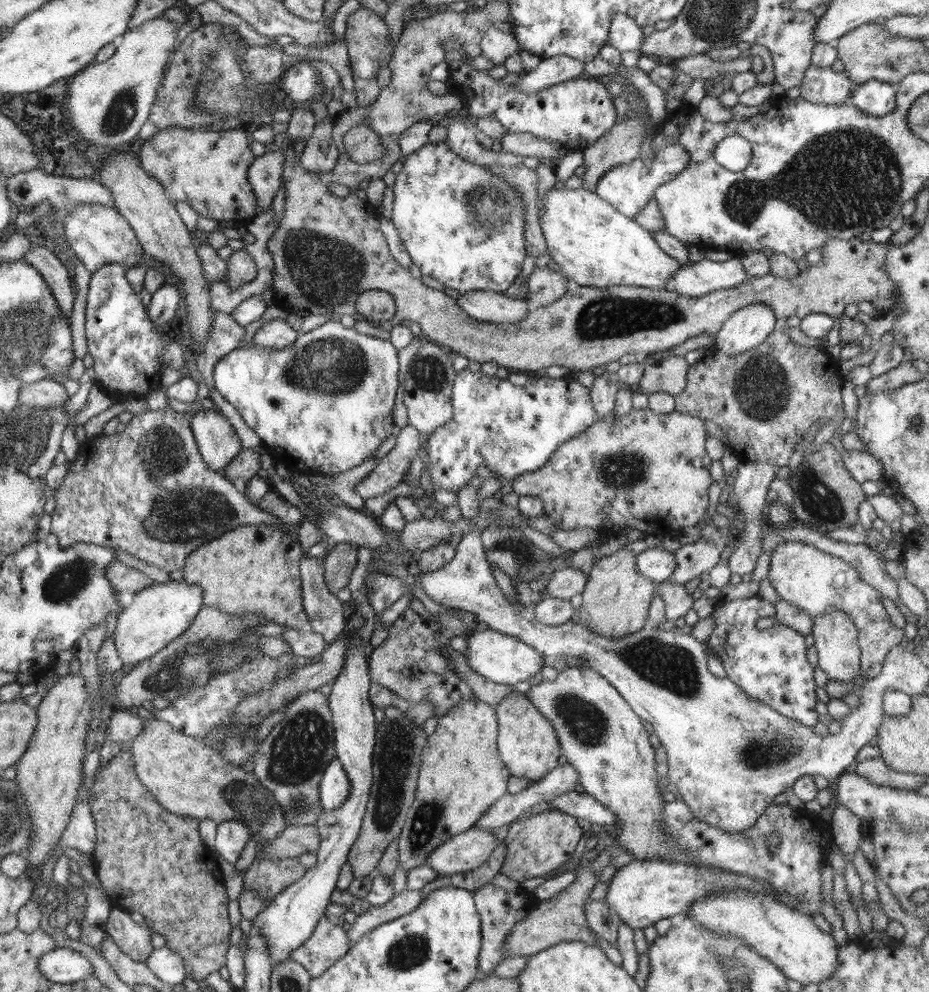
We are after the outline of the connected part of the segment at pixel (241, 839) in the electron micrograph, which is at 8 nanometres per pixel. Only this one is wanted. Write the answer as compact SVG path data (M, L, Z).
M236 820L222 821L217 824L213 854L222 856L229 864L235 865L249 840L250 830L246 824Z

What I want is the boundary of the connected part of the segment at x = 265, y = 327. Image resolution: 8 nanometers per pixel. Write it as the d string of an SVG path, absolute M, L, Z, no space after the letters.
M284 319L268 320L256 331L252 344L270 349L282 349L290 346L299 333Z

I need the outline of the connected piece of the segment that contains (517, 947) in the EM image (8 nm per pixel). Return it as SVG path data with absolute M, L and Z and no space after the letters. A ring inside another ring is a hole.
M591 866L575 870L575 874L576 881L569 888L553 898L539 901L539 906L528 914L509 936L506 936L506 944L504 944L506 957L520 955L530 957L550 946L570 940L582 940L586 944L596 945L596 938L599 936L590 929L584 915L584 908L586 901L590 899L590 892L597 884L598 876L594 876L591 872Z

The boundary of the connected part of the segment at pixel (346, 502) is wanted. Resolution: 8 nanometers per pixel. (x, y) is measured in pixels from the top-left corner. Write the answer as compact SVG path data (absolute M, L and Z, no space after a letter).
M368 458L362 464L335 475L324 475L319 473L309 474L309 480L316 486L318 491L327 496L335 496L346 507L364 511L365 501L354 492L354 485L362 479L380 458Z

